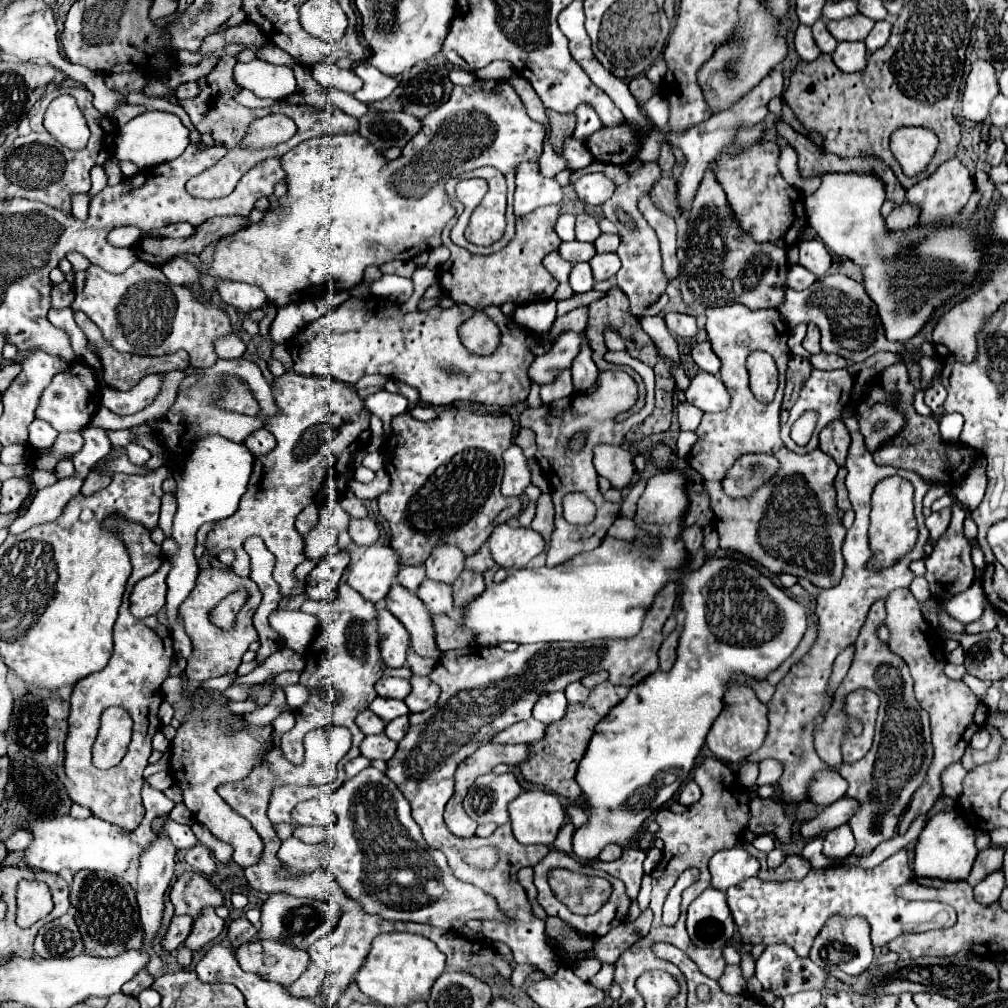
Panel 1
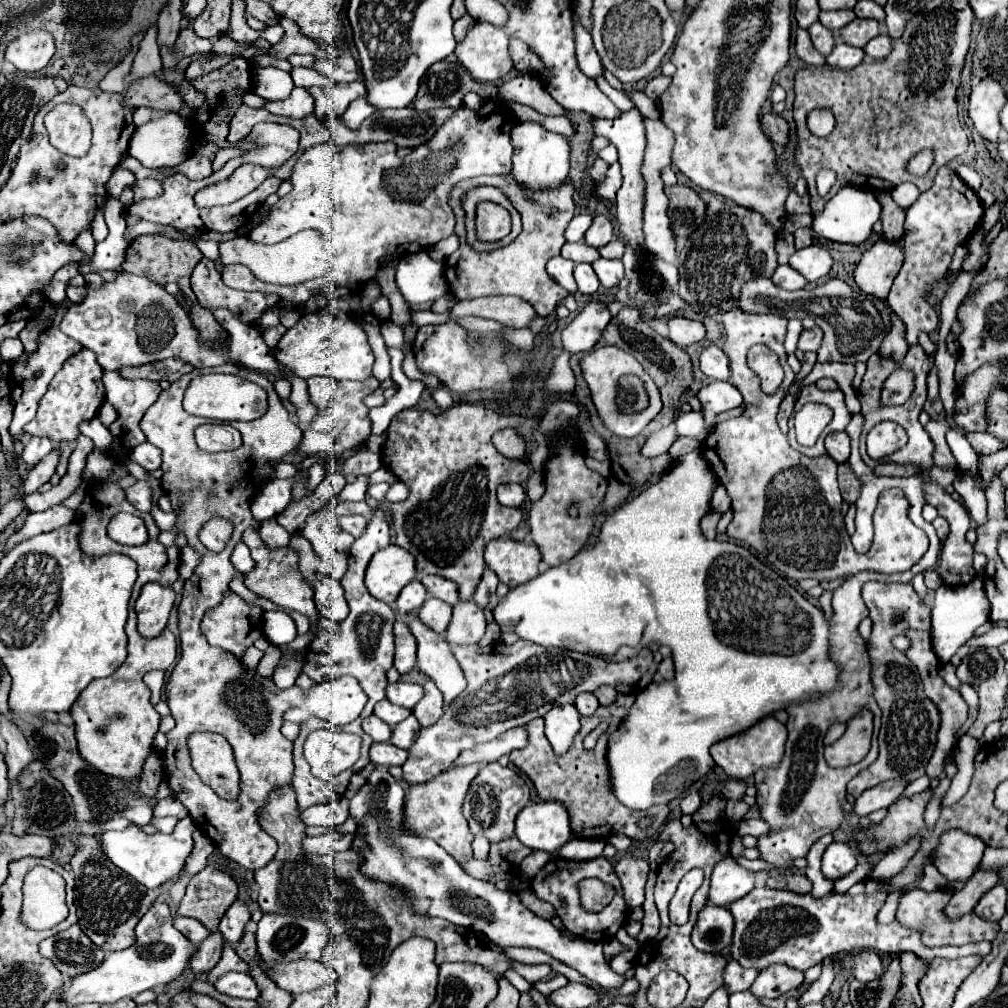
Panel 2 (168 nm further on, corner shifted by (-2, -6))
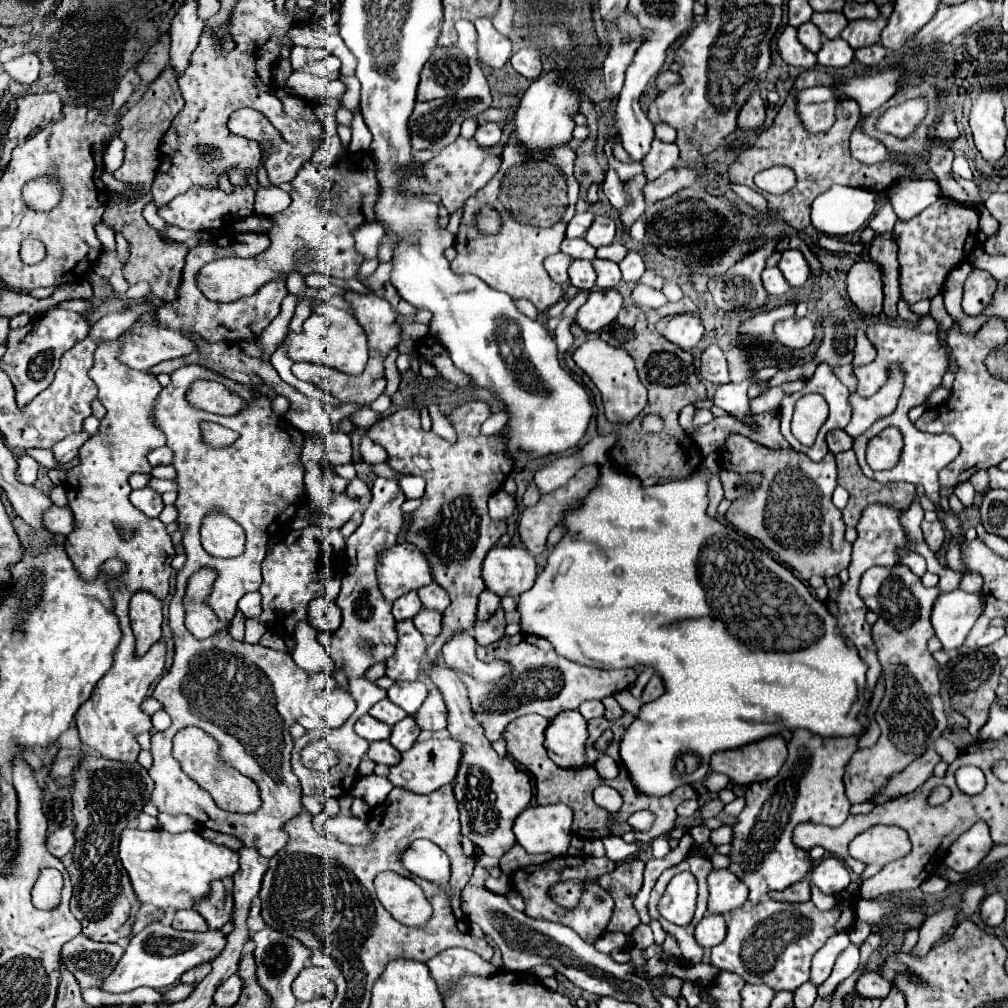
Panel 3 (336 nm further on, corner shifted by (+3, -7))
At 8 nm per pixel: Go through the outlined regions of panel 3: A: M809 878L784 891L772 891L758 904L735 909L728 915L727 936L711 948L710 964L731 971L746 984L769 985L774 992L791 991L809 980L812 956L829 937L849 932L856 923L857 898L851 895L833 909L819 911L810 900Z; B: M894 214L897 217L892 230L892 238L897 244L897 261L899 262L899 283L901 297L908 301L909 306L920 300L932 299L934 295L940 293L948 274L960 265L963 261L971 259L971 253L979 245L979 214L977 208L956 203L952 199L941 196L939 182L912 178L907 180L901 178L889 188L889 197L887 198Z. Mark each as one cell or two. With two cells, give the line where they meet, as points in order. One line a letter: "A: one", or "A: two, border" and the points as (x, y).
A: two, border (769, 896), (775, 900), (787, 902), (809, 900)
B: two, border (940, 196), (908, 220), (897, 220)

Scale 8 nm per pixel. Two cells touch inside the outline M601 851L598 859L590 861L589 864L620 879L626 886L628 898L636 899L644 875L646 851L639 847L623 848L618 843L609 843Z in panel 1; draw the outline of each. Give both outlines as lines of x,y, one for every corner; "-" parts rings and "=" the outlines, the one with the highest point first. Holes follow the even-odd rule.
609,843
601,850
602,852
599,854
598,859
601,862
613,862
613,860
621,858
621,854
623,854
622,850
623,847
618,845
618,843
=
639,847
623,848
623,854
618,860
613,862
601,862
599,859
590,861
589,864
599,870
620,879
626,886
626,894
630,899
636,899
641,888
642,878
644,875
644,860
646,859
646,851
640,850

